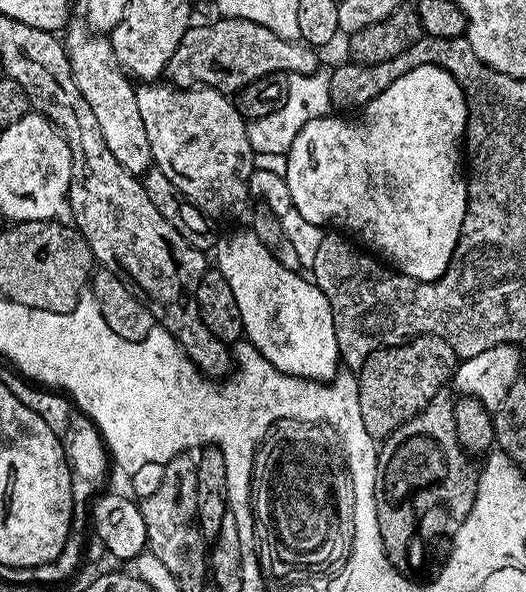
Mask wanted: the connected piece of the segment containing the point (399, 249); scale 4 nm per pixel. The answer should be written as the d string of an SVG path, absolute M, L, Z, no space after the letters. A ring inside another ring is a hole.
M426 64L416 69L410 69L410 73L402 73L402 77L398 77L398 81L394 81L394 85L382 89L382 93L378 93L378 97L370 100L359 112L359 115L360 119L352 119L356 117L335 119L335 114L329 113L323 119L310 121L294 138L287 152L288 164L284 175L286 185L290 189L292 209L302 213L306 221L312 225L323 229L332 228L337 232L347 233L349 236L357 235L357 237L352 237L359 240L361 244L364 242L365 248L373 247L373 249L368 248L373 252L381 251L381 253L376 253L383 256L400 274L409 275L411 279L416 279L419 283L433 283L435 279L442 277L442 273L446 273L446 269L450 265L450 257L458 245L458 237L462 233L462 221L466 217L468 208L468 188L462 178L462 144L465 142L468 129L468 101L458 81L445 68Z

